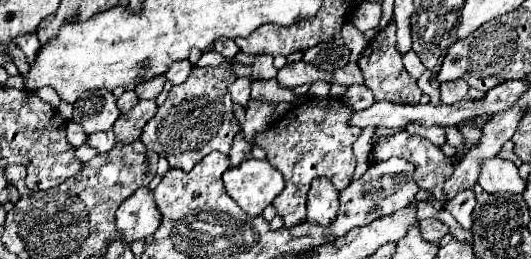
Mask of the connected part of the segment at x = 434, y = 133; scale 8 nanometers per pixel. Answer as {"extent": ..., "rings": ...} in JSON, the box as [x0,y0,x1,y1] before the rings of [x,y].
{"extent":[406,126,446,146],"rings":[[[414,126],[414,128],[406,128],[410,134],[420,134],[424,138],[428,138],[434,146],[442,146],[446,142],[444,136],[444,128],[442,126],[432,126],[432,128],[422,128],[422,126]]]}

